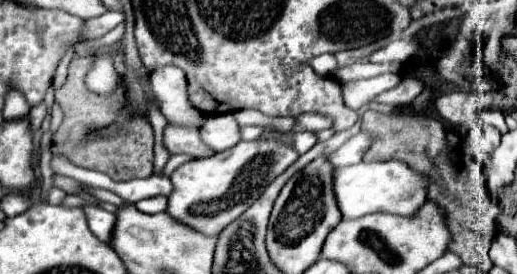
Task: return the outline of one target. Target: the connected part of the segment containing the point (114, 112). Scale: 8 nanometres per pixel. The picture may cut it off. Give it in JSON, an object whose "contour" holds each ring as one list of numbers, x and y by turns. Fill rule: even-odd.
{"contour":[[75,56,69,64,67,80,65,84,55,92,55,100,59,102,63,110,63,122,55,134,55,142,51,144,51,152,61,152,67,156,73,164,105,172,115,182,133,180,133,178,149,178,153,174,153,130,149,120,145,118,129,118,125,112,125,88,119,86,117,94,113,96,93,96,85,90,83,78,89,70,91,58,79,58],[113,122,123,122,123,130,115,138,97,138,97,140,85,140,89,130,105,128]]}

